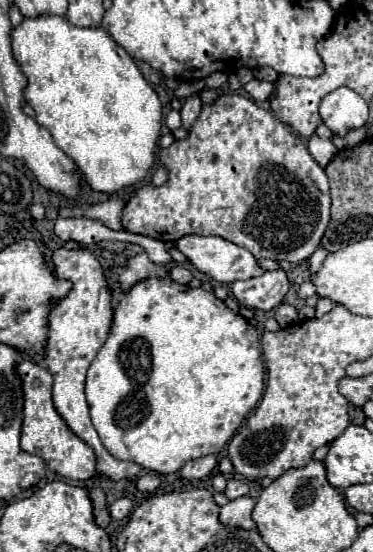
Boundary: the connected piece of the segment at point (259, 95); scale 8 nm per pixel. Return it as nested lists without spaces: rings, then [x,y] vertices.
[[[250,80],[246,86],[244,86],[244,90],[256,100],[256,102],[264,102],[264,100],[268,100],[268,96],[270,96],[270,92],[274,90],[274,86],[270,84],[270,82],[262,82],[262,80]]]

